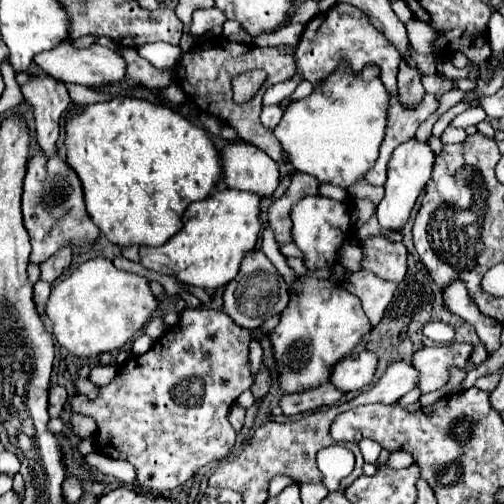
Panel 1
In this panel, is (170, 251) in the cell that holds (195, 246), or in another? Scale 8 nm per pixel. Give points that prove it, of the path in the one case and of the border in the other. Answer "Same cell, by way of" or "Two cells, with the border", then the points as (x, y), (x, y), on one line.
Same cell, by way of (189, 258), (171, 252)

